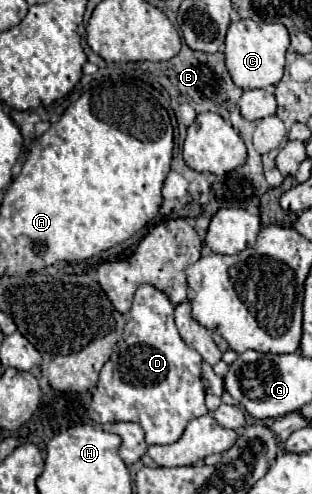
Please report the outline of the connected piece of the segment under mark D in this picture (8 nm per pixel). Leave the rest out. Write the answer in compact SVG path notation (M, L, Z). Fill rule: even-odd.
M144 284L136 290L126 330L108 364L114 364L112 382L102 382L100 372L88 408L88 416L94 422L136 422L146 434L146 444L172 444L182 436L192 418L208 414L200 380L202 358L184 344L174 324L174 304L154 286Z

